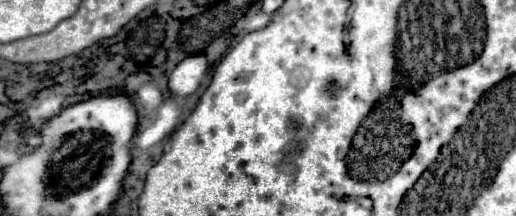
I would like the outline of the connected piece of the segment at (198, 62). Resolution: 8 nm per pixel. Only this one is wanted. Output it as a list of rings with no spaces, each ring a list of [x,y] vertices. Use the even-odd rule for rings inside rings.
[[[205,55],[187,57],[185,61],[181,61],[167,79],[167,89],[169,89],[171,97],[187,97],[187,95],[195,93],[205,71],[207,71]]]

